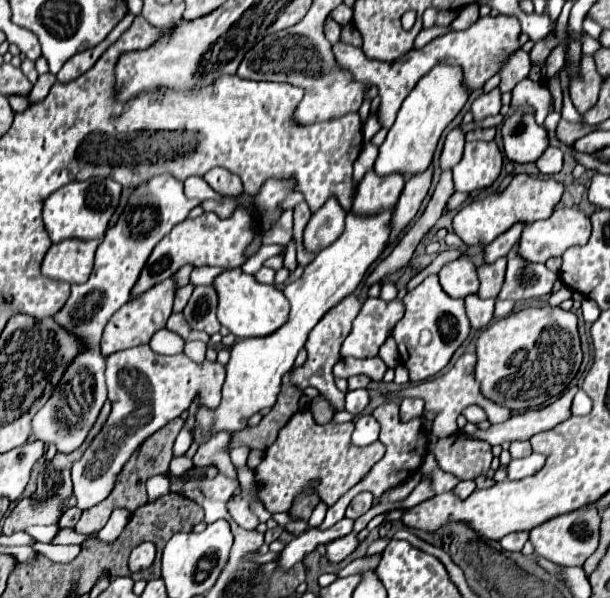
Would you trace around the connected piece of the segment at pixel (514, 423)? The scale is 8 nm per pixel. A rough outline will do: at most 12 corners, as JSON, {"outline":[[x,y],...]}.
{"outline":[[578,386],[552,404],[518,412],[502,424],[478,430],[492,446],[528,440],[570,416]]}

